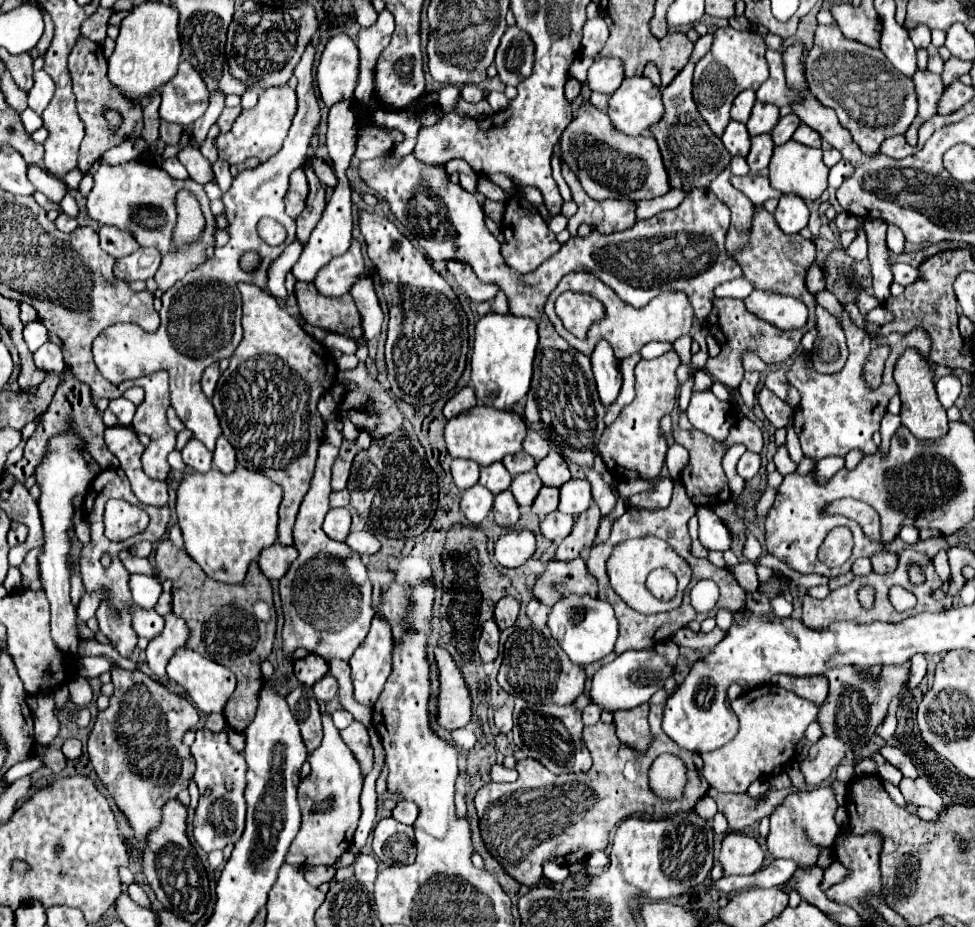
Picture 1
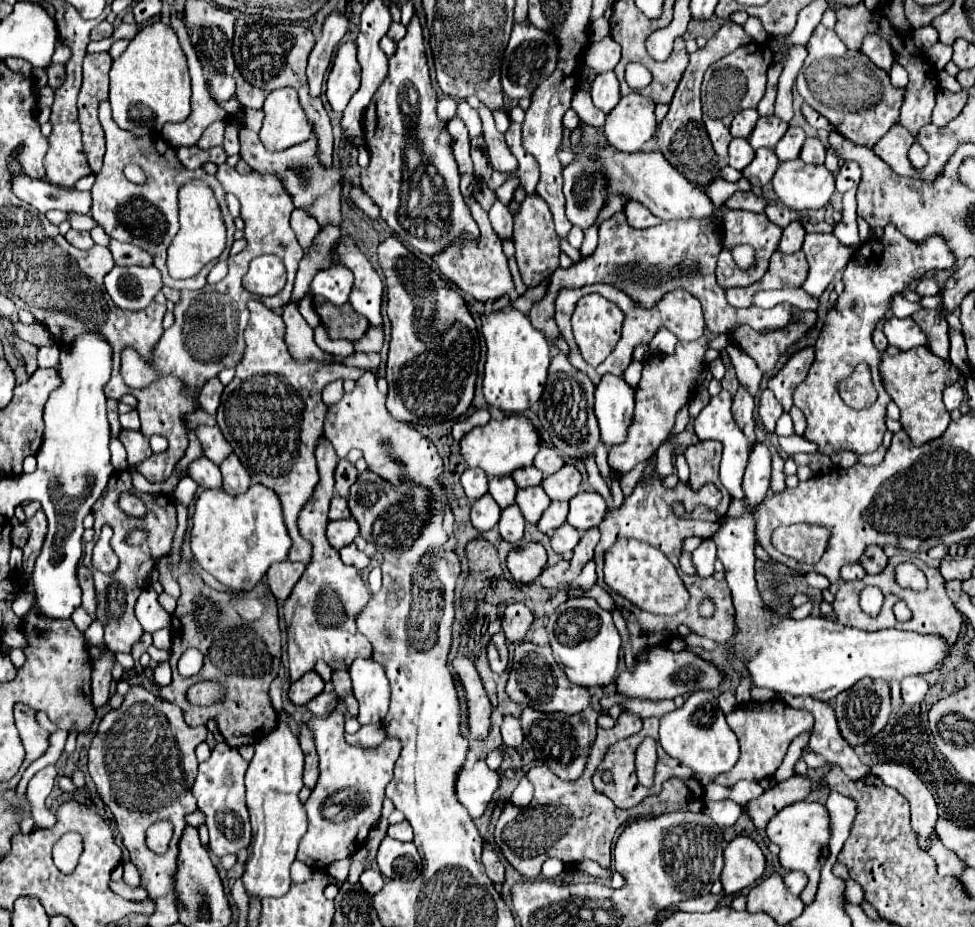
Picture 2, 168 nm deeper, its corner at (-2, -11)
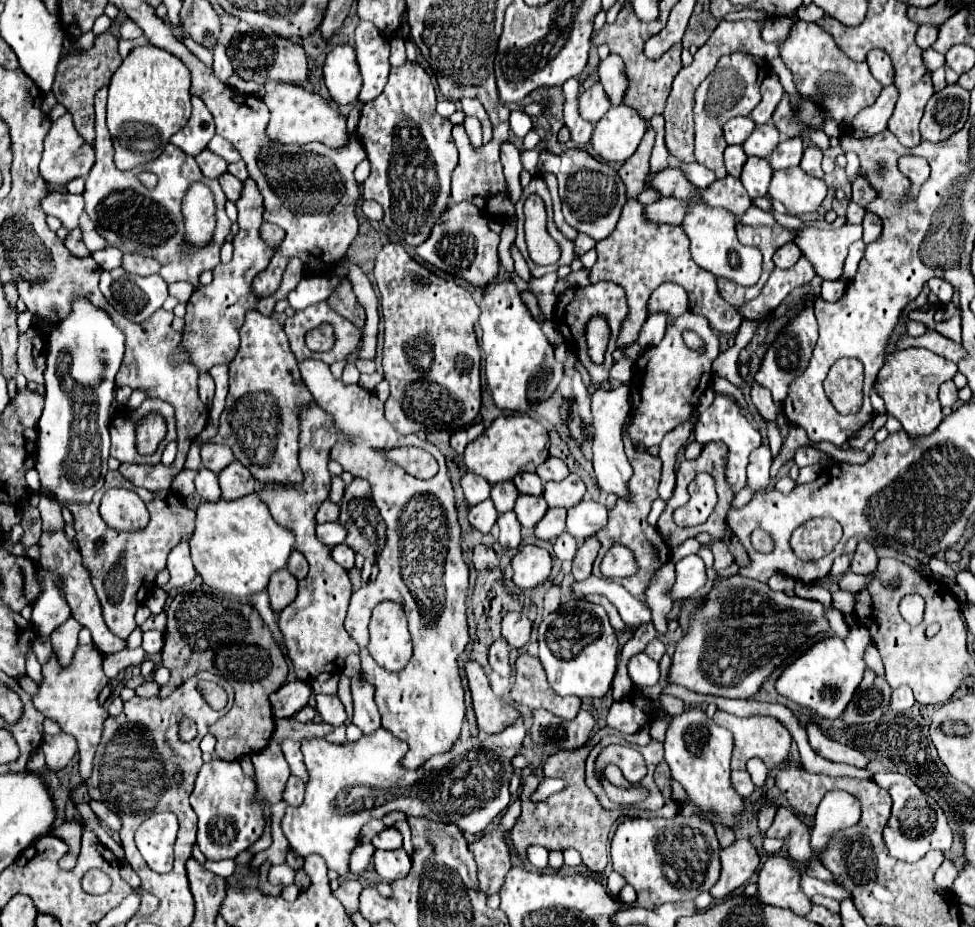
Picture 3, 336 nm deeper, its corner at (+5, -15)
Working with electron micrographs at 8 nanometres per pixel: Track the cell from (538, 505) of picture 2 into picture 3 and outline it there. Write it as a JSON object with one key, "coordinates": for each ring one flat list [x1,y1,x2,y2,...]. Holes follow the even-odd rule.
{"coordinates":[[519,495,513,511,517,513,517,519,519,519,519,523,521,523,523,527,533,529,533,527,543,519,543,515,547,513,547,503,545,503,543,497]]}

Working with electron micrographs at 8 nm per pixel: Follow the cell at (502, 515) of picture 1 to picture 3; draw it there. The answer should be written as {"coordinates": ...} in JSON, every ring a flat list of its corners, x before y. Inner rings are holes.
{"coordinates":[[507,511,503,515,499,515,497,519,499,525,499,543,503,547,519,547,521,543,521,533,519,533,519,521,515,517,513,511]]}

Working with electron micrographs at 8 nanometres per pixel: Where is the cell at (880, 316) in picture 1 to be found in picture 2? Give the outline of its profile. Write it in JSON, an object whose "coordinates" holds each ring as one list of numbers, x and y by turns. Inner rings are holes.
{"coordinates":[[892,317,892,319,888,319,884,323,884,335,886,335,890,345,894,345,894,347,898,347,902,351,912,349,916,345,926,345,926,335,914,323,912,317,906,317,906,319]]}

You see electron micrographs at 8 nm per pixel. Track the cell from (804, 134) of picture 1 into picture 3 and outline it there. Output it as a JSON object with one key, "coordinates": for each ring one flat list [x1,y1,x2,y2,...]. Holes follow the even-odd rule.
{"coordinates":[[807,147,805,153,803,153,803,159,801,159,799,167,801,167,805,173,813,175,813,177,823,177,821,157,823,157,823,155,821,155,821,151,819,151,817,147]]}

